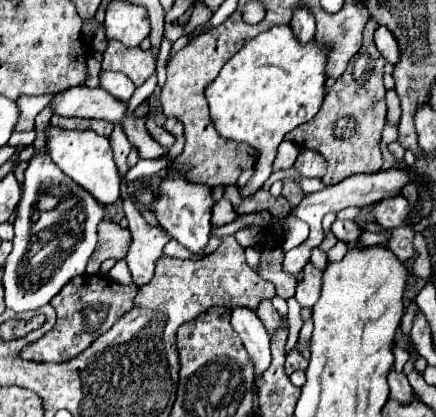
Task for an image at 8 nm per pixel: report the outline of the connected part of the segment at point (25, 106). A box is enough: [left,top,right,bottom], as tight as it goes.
[16,94,50,132]

